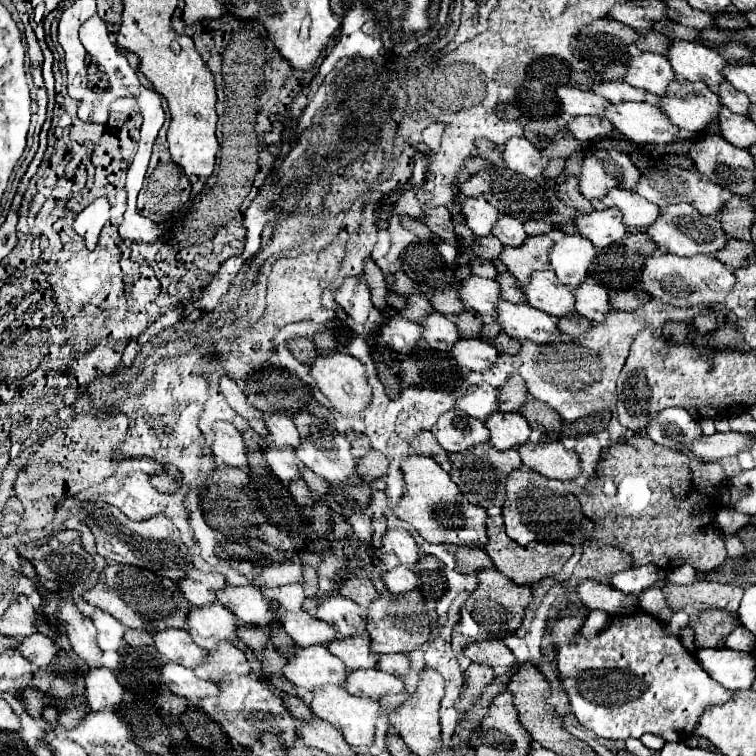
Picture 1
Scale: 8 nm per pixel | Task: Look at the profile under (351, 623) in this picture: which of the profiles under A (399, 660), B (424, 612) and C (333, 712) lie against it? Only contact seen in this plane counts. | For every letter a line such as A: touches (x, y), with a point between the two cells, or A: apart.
A: apart
B: touches (366, 621)
C: apart

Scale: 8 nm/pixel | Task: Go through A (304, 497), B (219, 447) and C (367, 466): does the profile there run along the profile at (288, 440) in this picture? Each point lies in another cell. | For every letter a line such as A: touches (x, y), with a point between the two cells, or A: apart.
A: apart
B: apart
C: apart

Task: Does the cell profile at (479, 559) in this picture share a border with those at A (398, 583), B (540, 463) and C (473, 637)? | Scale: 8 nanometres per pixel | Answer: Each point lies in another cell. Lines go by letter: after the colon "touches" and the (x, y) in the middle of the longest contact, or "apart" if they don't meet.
A: apart
B: apart
C: touches (485, 569)

